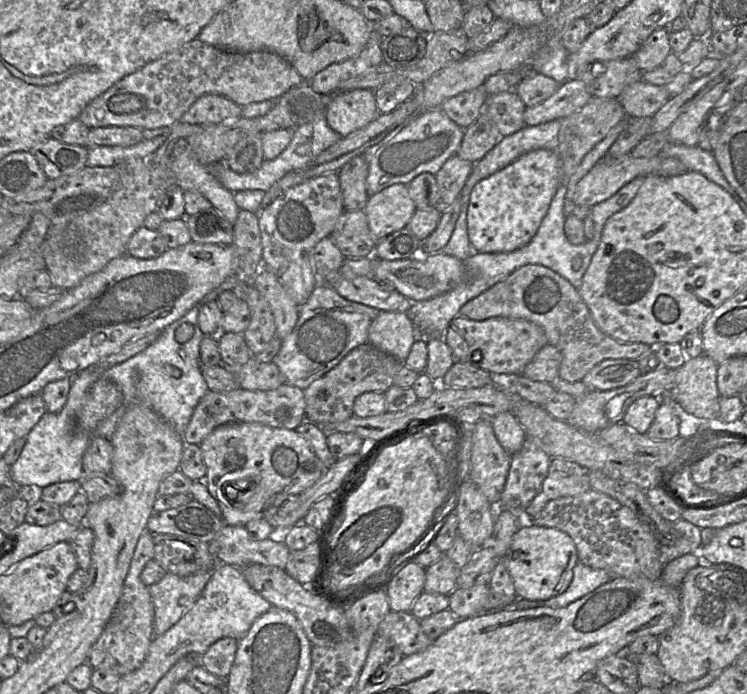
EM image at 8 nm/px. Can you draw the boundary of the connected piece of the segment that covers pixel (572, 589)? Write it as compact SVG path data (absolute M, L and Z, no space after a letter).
M578 561L573 568L571 583L563 593L547 600L526 600L518 598L511 607L520 610L536 607L566 607L611 579L611 574L606 570L594 569Z

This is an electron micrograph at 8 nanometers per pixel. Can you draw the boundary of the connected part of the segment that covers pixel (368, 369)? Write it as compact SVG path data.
M370 343L351 350L333 369L322 378L314 381L304 391L306 420L317 425L326 425L347 420L353 415L356 398L366 392L384 393L393 385L395 375L405 366L404 361L377 349Z

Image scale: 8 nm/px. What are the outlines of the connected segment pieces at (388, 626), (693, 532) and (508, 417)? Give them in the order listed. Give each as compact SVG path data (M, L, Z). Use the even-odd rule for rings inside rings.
M389 611L379 624L377 635L393 640L404 656L420 652L433 642L421 629L419 620L407 611Z
M684 519L671 523L679 533L679 539L674 545L660 545L663 566L685 554L697 553L700 546L709 543L718 530L709 527L701 529Z
M502 412L490 419L495 436L510 454L517 453L526 439L526 432L512 412Z

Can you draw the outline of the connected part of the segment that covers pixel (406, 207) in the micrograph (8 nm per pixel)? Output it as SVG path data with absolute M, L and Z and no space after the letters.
M394 184L368 197L364 208L377 241L406 227L416 210L404 184Z

